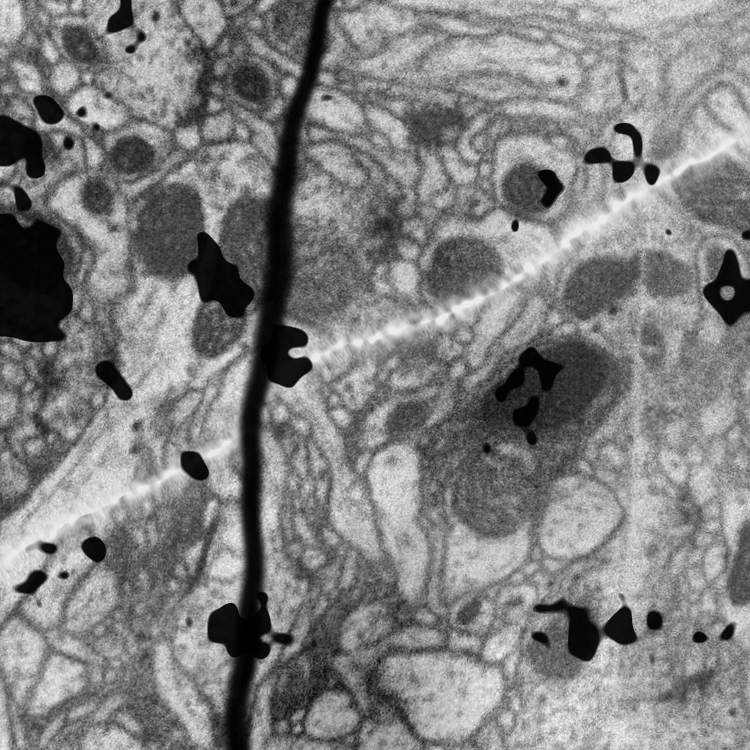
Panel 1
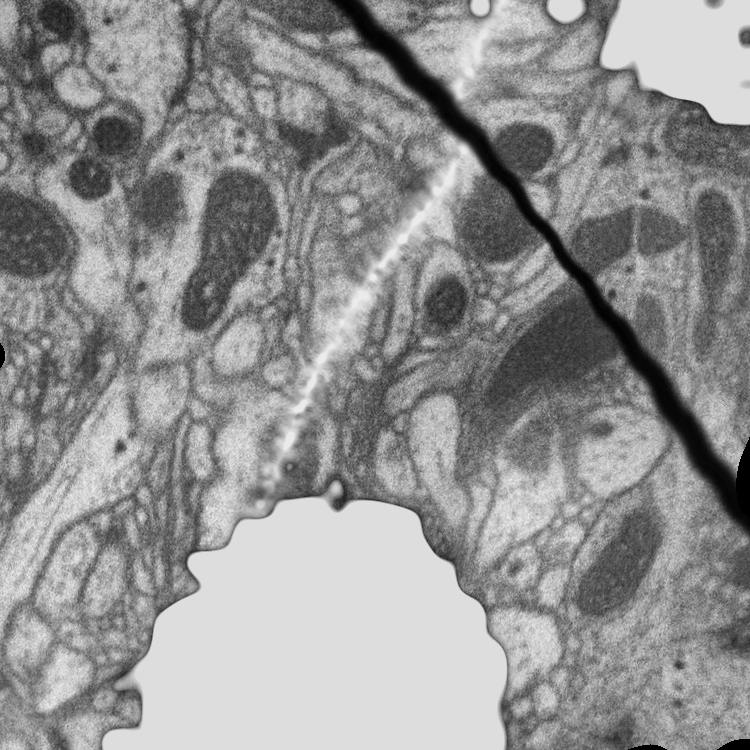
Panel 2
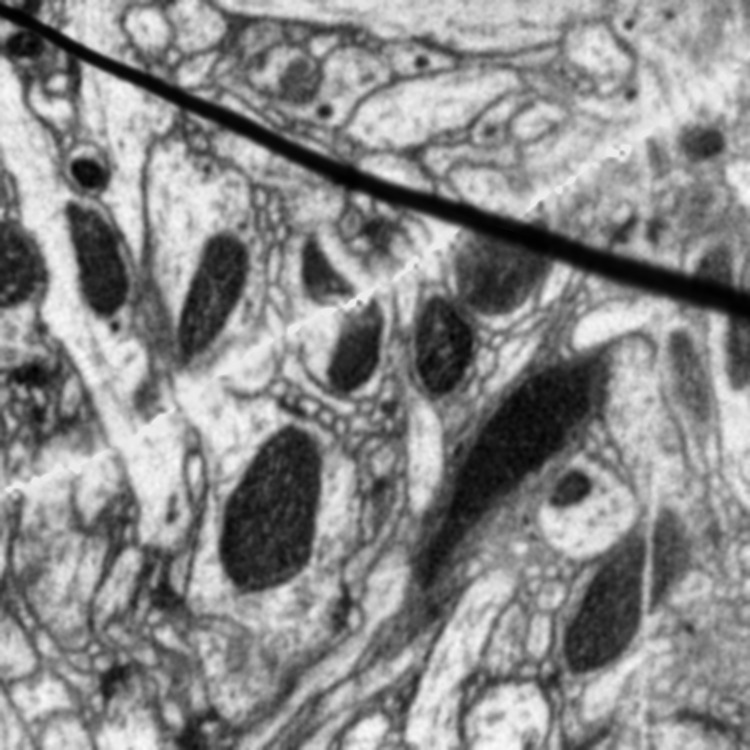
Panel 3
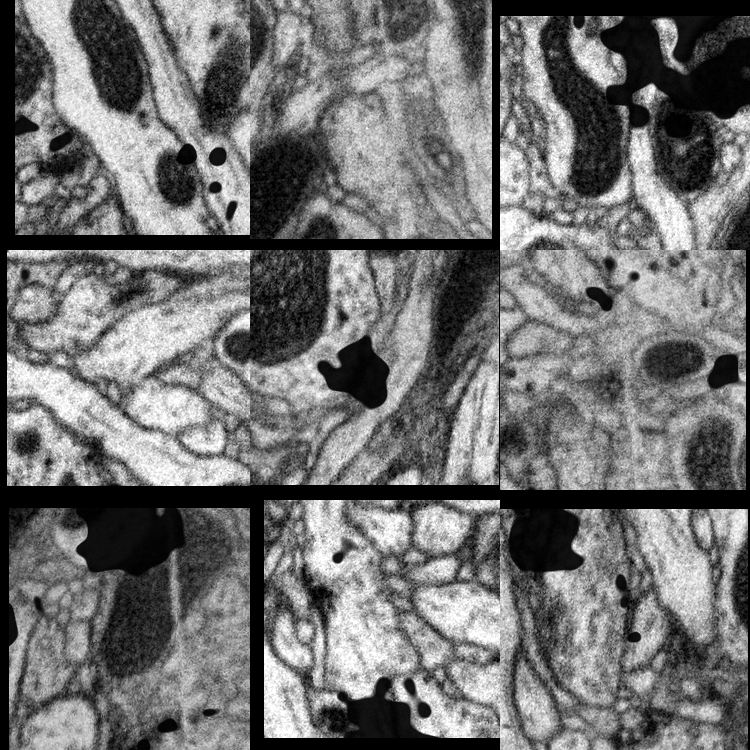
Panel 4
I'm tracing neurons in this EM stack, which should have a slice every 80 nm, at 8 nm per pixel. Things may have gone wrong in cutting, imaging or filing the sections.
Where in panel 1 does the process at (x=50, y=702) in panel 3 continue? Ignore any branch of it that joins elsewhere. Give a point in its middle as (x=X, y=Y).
(x=63, y=680)

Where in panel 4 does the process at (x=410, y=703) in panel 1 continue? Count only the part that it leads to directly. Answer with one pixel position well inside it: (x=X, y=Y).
(x=60, y=739)

